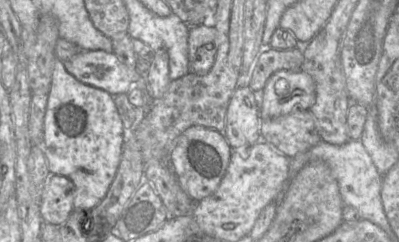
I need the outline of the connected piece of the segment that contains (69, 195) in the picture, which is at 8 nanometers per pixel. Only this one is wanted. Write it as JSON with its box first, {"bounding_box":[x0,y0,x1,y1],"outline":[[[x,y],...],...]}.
{"bounding_box":[40,175,74,226],"outline":[[[50,175],[40,199],[40,215],[44,223],[60,226],[73,211],[74,185],[64,176]]]}

